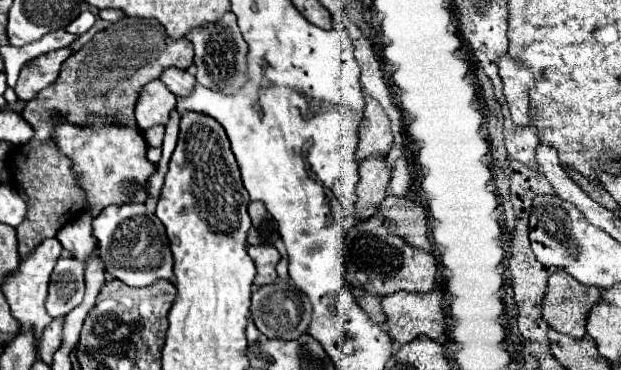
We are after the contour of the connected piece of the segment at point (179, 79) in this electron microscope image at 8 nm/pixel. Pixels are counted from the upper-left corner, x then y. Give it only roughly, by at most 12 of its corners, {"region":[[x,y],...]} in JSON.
{"region":[[166,70],[160,80],[178,98],[194,90],[188,70]]}

